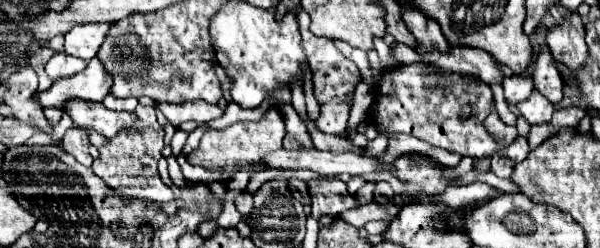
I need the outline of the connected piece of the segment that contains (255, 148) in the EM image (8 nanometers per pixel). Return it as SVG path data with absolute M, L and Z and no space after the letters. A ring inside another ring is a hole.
M269 110L259 122L237 122L223 130L207 130L201 138L197 150L187 156L187 162L193 166L201 166L211 172L221 174L237 174L237 172L257 172L259 168L267 168L263 156L281 148L281 140L285 136L285 124L277 110Z

